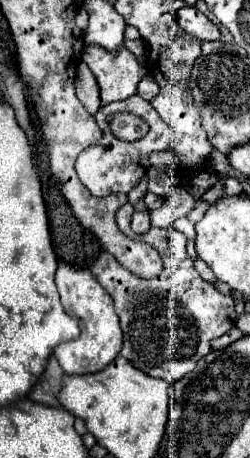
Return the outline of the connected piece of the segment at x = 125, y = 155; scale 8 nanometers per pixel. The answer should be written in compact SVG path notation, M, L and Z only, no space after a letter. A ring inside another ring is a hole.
M132 96L124 102L112 102L108 106L102 106L98 112L96 112L96 122L100 124L104 136L100 140L100 144L94 144L92 148L86 148L78 160L76 160L76 170L78 170L78 176L82 180L82 184L94 194L94 196L110 196L112 192L130 192L134 188L134 184L142 178L142 174L148 170L148 154L154 152L154 150L168 150L170 144L172 144L172 128L168 128L168 124L164 124L164 120L160 120L158 112L152 108L152 104L140 96ZM118 112L130 112L130 114L138 114L144 122L152 124L150 128L150 134L136 140L136 142L124 142L124 140L118 140L114 136L114 132L110 130L110 116L112 114L118 114Z

